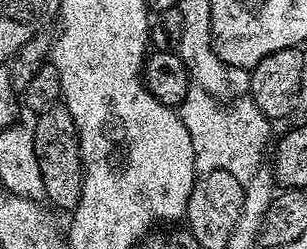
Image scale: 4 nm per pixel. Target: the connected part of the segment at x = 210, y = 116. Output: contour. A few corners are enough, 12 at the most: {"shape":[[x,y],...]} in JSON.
{"shape":[[193,87],[178,106],[196,174],[246,183],[272,122],[243,95],[231,109]]}

